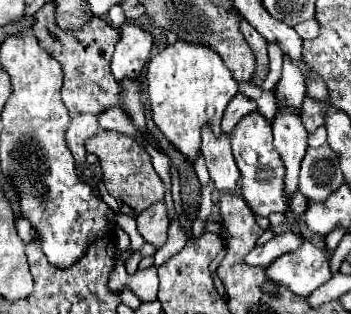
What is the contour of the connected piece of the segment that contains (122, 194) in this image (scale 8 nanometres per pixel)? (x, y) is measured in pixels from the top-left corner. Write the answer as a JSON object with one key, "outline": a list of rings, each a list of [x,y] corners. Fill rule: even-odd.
{"outline":[[[102,130],[96,136],[92,136],[90,140],[86,140],[84,146],[86,146],[88,154],[98,156],[100,168],[104,172],[104,186],[118,200],[122,214],[136,218],[140,212],[144,212],[146,208],[150,208],[152,204],[156,204],[164,198],[164,184],[158,178],[158,174],[154,172],[150,156],[144,152],[144,148],[132,136]]]}

